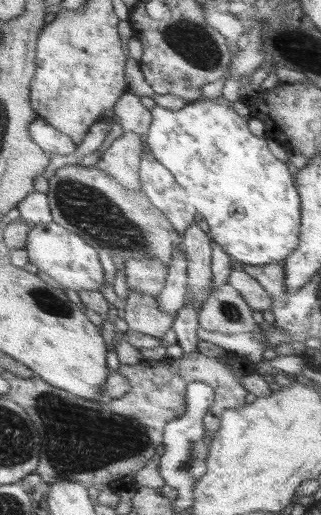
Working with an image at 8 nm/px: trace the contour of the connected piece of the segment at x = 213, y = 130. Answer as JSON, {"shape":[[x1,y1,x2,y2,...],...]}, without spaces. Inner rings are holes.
{"shape":[[209,98,189,101,181,109,155,106,147,146,175,176,193,207,209,224,208,235,233,259,243,264,263,266,284,261,299,245,299,195,285,162,275,159,263,137,249,133,247,123,233,109,233,103,216,103]]}

